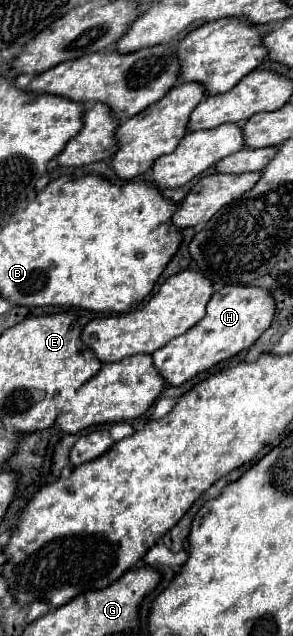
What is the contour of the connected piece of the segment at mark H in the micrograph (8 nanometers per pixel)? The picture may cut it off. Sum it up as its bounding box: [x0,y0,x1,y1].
[151,286,275,386]

